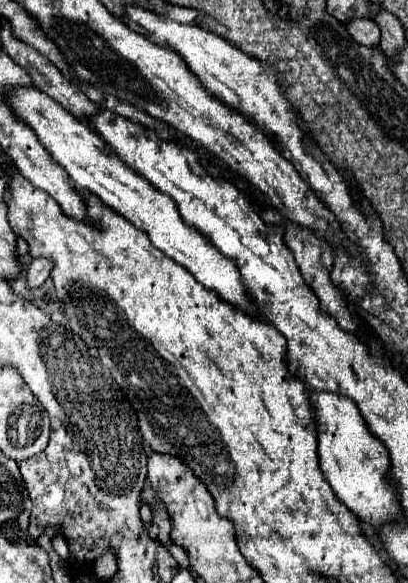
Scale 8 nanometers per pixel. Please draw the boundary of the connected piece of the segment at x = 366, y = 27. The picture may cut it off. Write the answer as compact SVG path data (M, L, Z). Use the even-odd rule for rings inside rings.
M370 17L368 19L354 19L346 27L348 27L350 35L358 43L370 45L370 47L378 47L382 33L380 33L380 27L378 27L378 23L374 19L370 19Z

